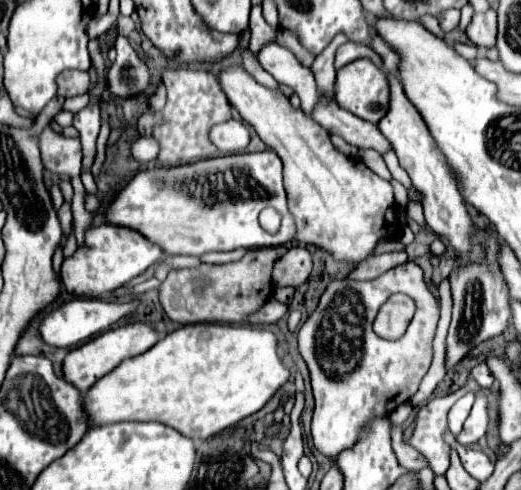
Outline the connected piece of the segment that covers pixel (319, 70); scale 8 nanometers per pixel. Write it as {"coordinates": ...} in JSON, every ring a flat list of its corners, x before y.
{"coordinates":[[337,34,333,38,333,42,327,46,327,50,323,54,319,54,311,66,313,74,315,74,315,80,317,80,317,86,323,94,327,96,333,96,335,92,335,80,333,80,333,56,335,56,335,50,349,42,349,38,345,34]]}

